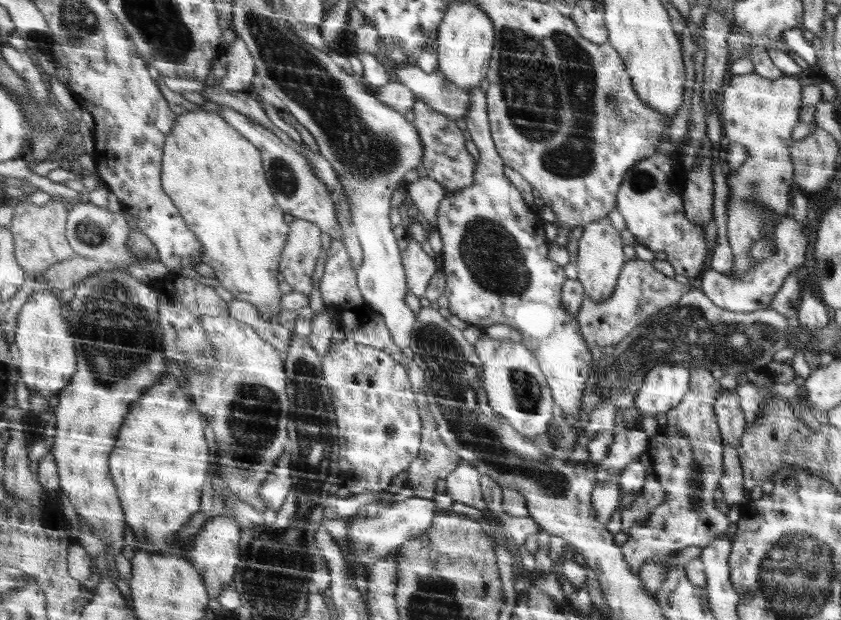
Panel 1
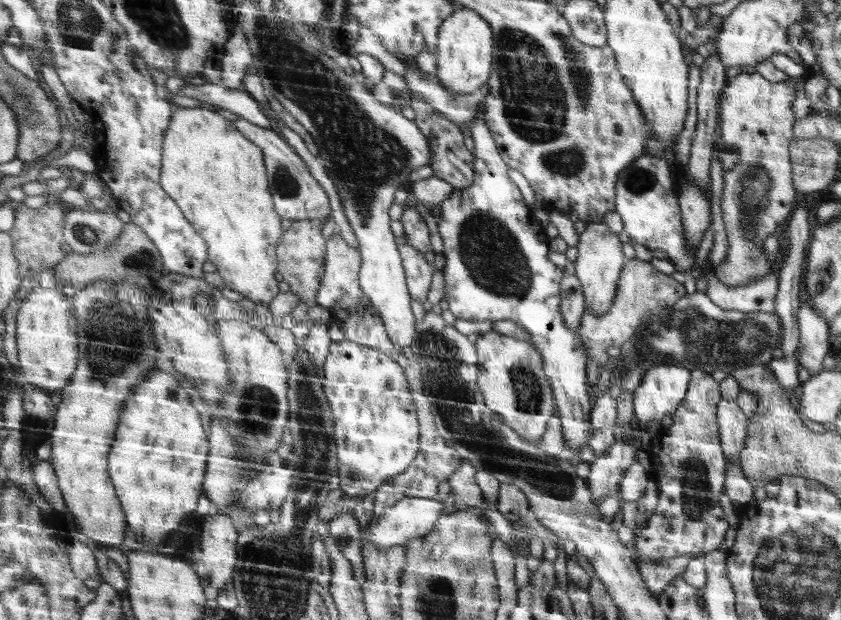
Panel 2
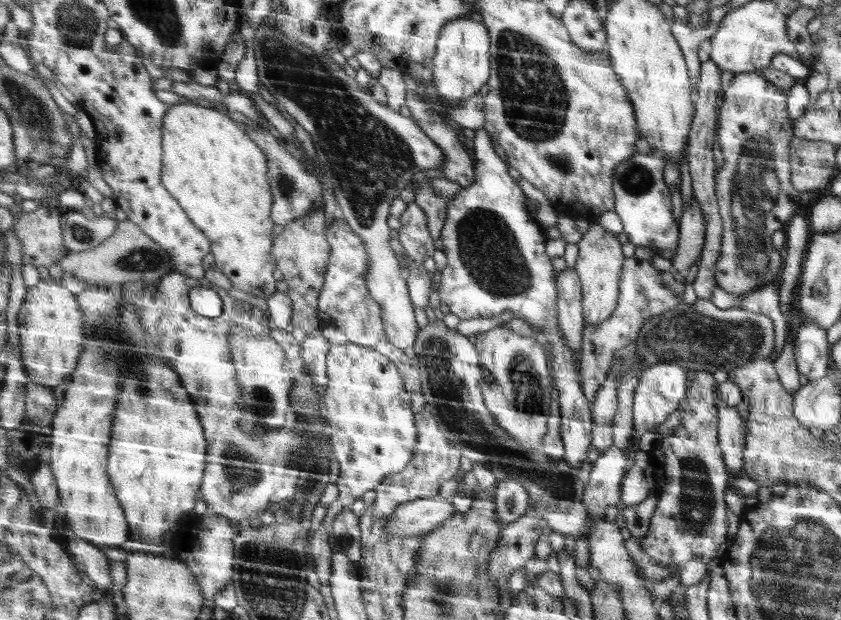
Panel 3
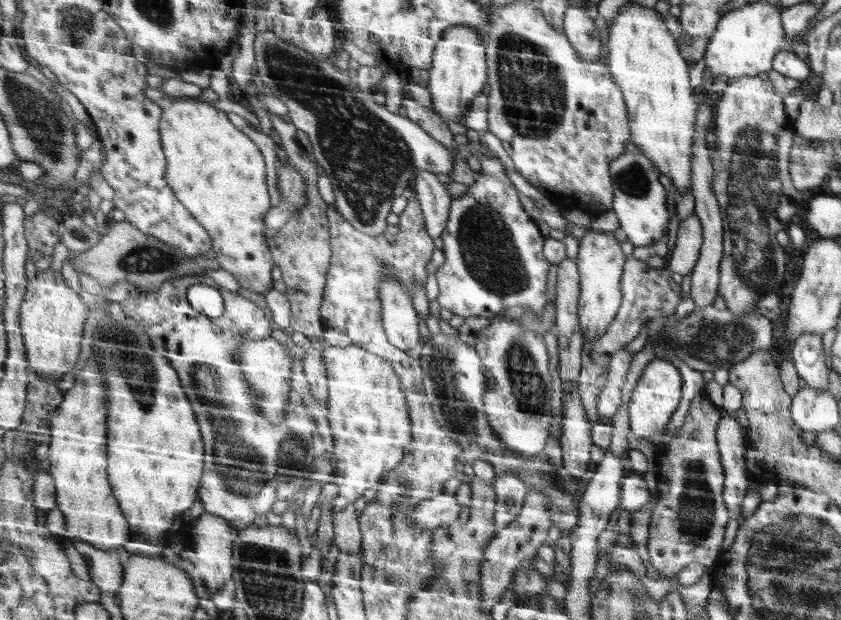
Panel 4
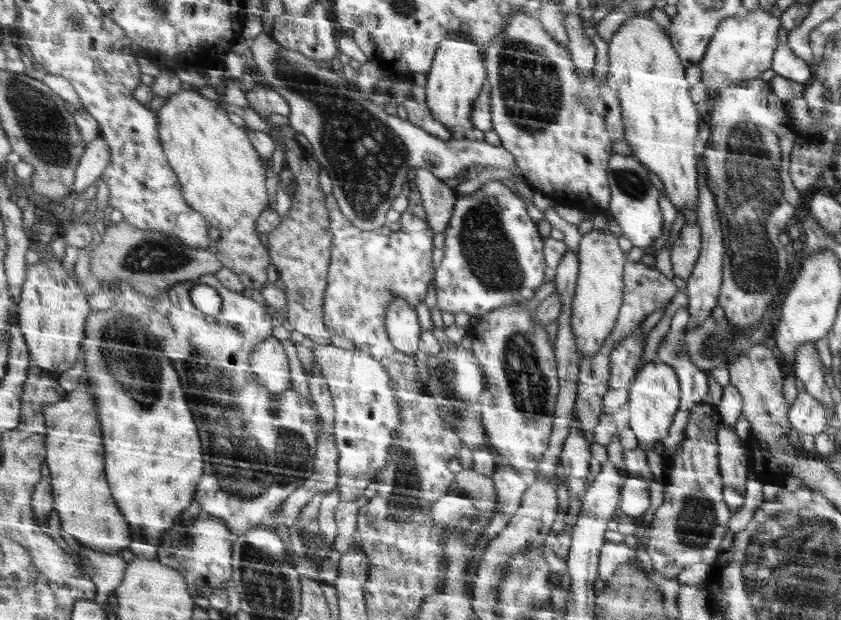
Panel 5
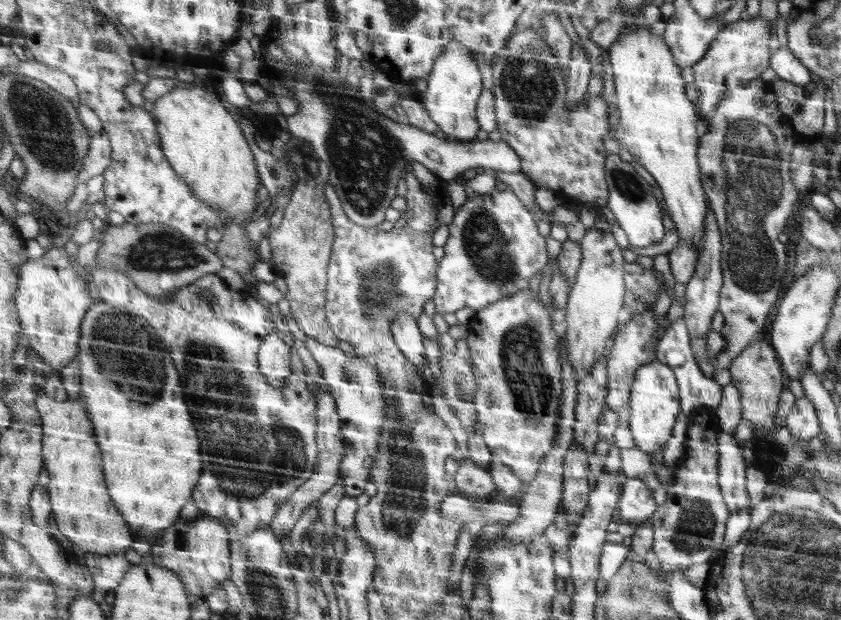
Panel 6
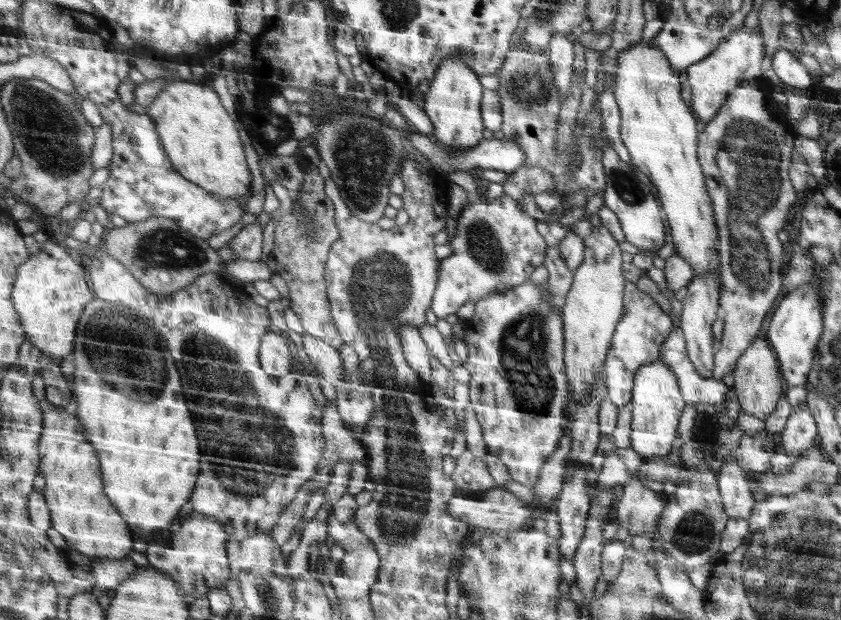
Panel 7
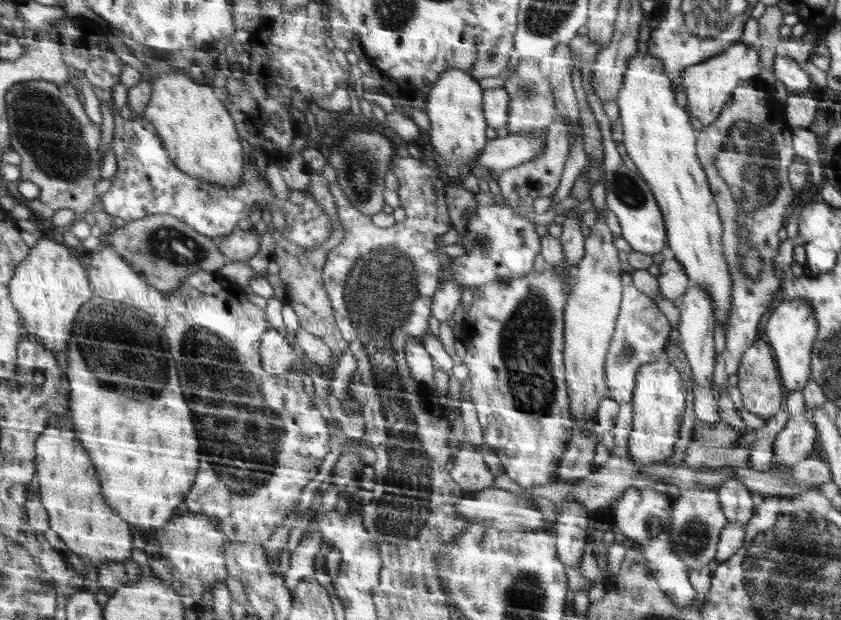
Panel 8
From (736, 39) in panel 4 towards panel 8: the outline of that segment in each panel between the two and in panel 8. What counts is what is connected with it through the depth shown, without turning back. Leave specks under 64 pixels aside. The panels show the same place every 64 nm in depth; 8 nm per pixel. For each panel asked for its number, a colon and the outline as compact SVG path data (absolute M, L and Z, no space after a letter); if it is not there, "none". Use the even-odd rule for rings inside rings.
5: M753 8L747 16L729 16L721 20L717 32L709 40L709 48L699 62L701 68L701 84L723 90L741 82L749 82L759 78L763 72L771 70L773 54L779 48L777 32L781 30L781 20L775 18L765 8Z
6: M759 14L749 20L737 20L723 26L717 34L701 62L693 66L693 84L699 88L699 114L711 116L713 108L721 102L721 94L737 88L739 84L757 80L767 68L771 60L771 52L775 48L775 36L771 34L773 22L761 18Z
7: M741 24L735 30L731 30L705 60L697 62L695 66L689 66L689 70L683 72L691 86L693 114L697 114L703 124L711 122L717 110L721 110L725 98L729 98L729 94L733 94L733 90L737 90L739 84L761 80L763 58L765 58L765 42L761 38L759 26L749 30L745 24Z
8: M739 38L725 52L715 54L713 58L707 58L705 62L699 62L697 66L687 68L681 76L681 82L685 86L685 96L687 96L687 112L693 118L697 118L703 126L717 122L717 116L721 114L721 110L733 96L733 90L737 90L737 86L741 82L759 80L759 74L761 74L759 60L761 60L761 56L759 56L757 44L753 46L753 44L745 42L743 38Z

